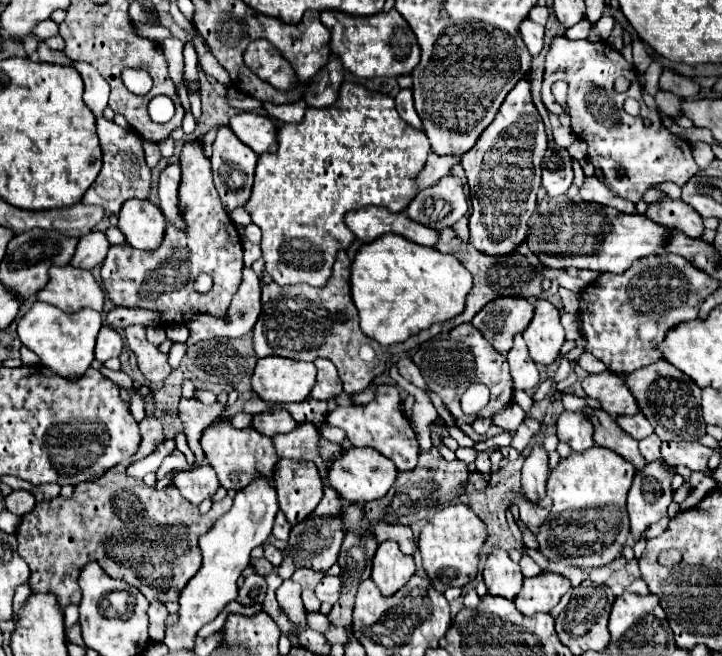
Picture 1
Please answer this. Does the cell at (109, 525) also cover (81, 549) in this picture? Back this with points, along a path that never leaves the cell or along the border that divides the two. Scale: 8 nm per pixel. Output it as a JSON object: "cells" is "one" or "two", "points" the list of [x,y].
{"cells":"one","points":[[95,539]]}

